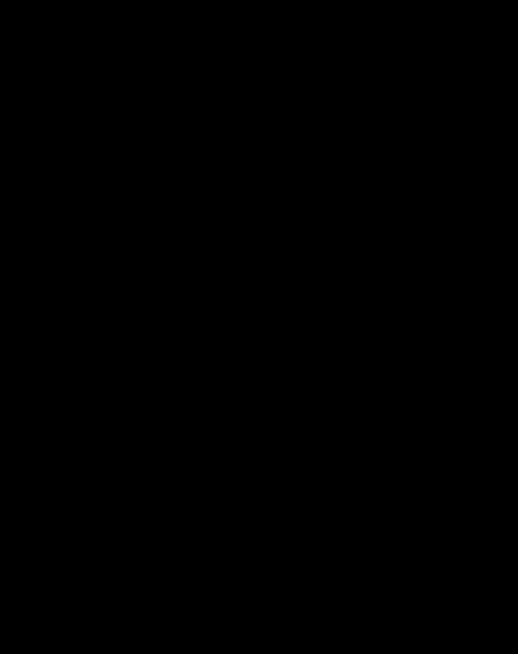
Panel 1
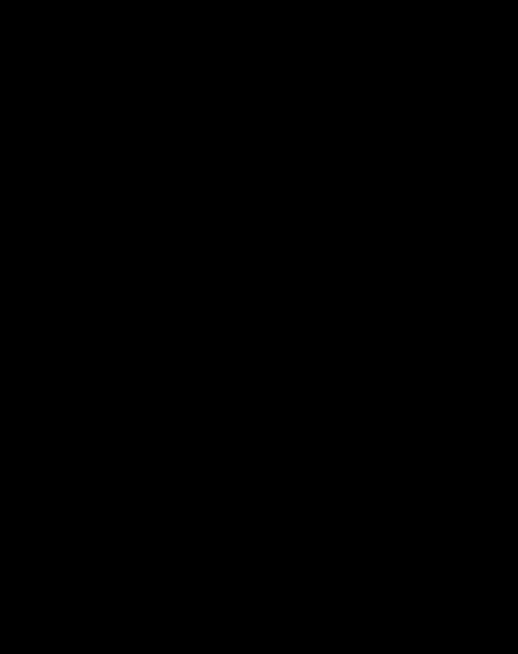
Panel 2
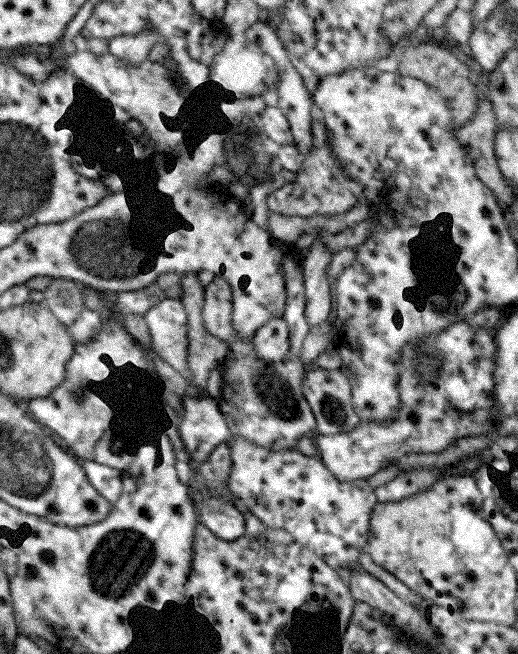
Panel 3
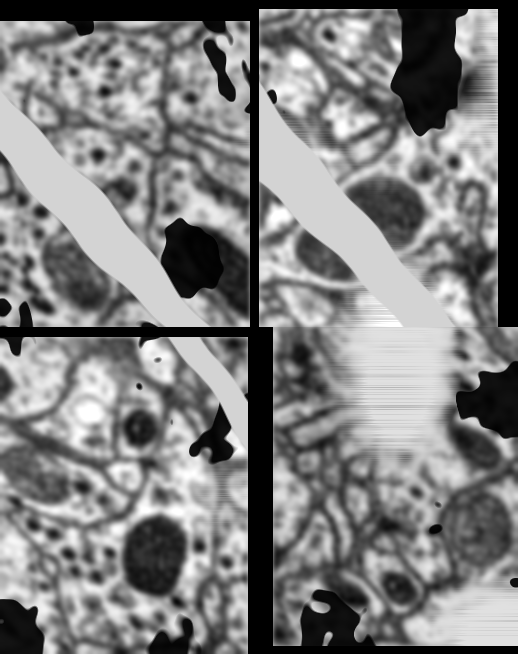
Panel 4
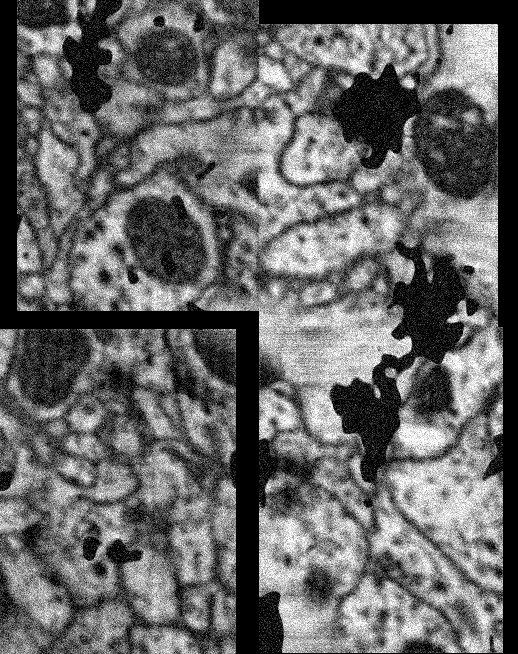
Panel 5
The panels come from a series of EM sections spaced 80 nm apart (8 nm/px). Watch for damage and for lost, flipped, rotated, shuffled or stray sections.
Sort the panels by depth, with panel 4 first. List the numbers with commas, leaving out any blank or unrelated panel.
4, 3, 5

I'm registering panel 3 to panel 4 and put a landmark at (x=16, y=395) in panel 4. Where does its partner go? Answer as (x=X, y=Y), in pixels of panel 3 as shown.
(x=19, y=376)

